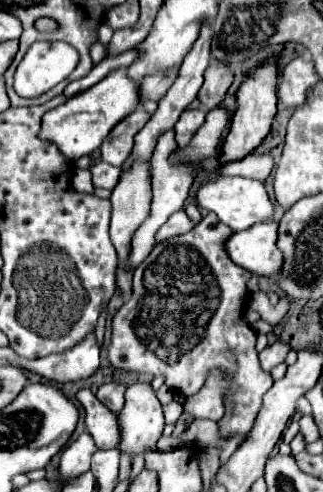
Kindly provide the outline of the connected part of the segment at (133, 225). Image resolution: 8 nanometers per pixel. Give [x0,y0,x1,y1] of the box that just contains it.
[111,161,151,295]

